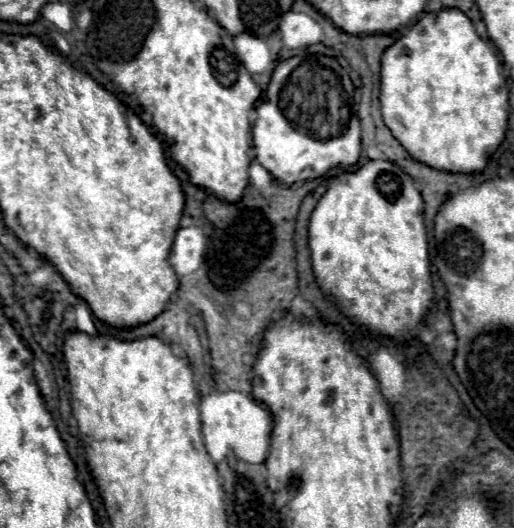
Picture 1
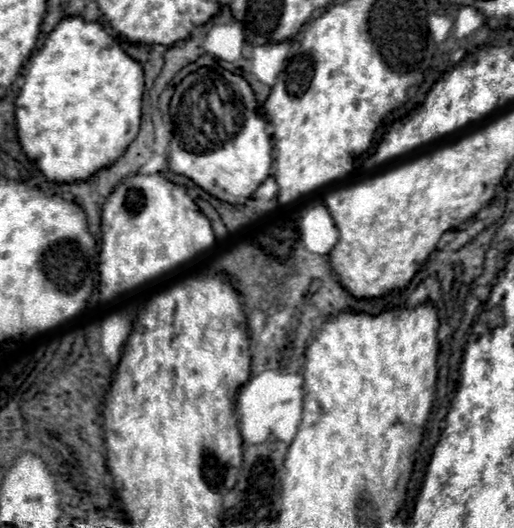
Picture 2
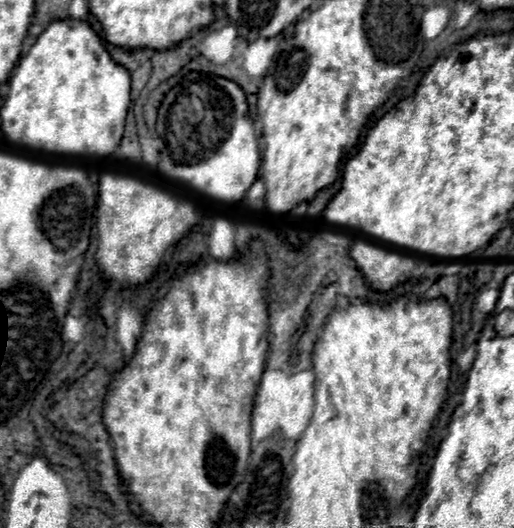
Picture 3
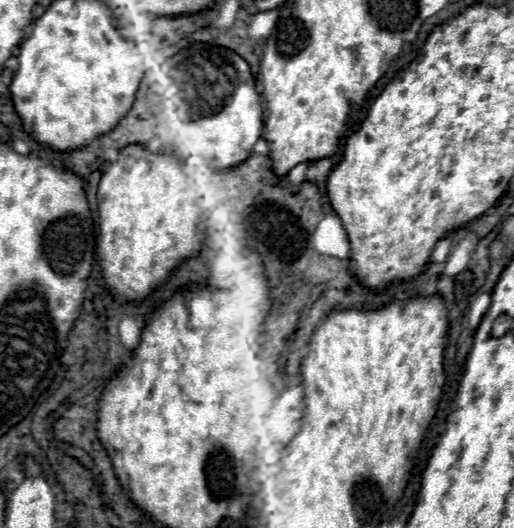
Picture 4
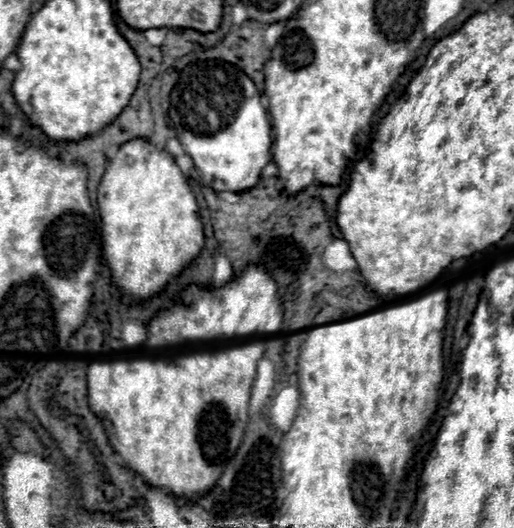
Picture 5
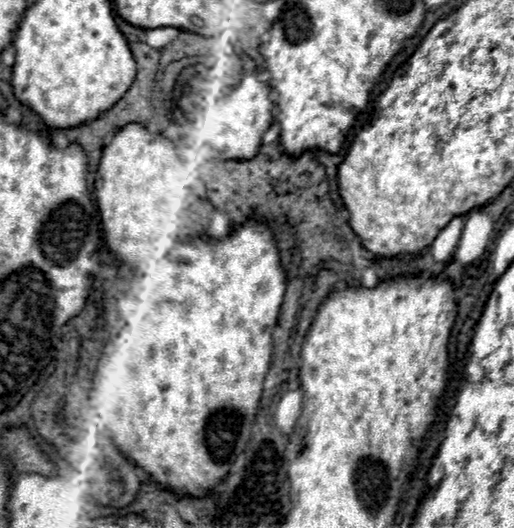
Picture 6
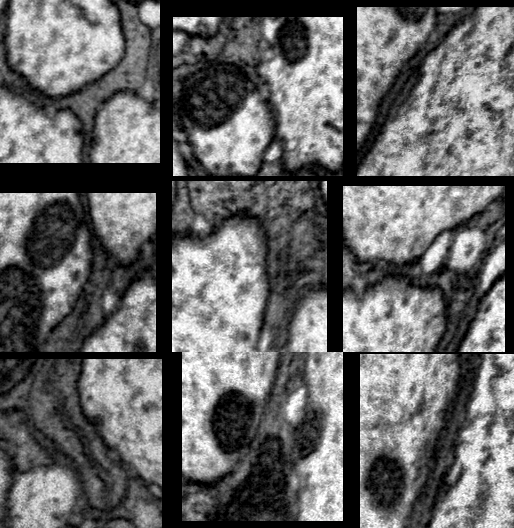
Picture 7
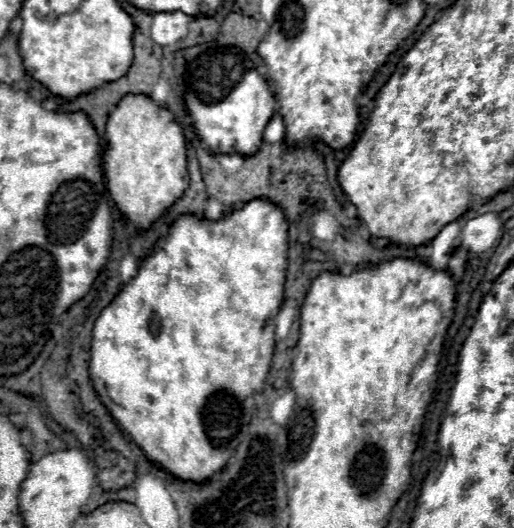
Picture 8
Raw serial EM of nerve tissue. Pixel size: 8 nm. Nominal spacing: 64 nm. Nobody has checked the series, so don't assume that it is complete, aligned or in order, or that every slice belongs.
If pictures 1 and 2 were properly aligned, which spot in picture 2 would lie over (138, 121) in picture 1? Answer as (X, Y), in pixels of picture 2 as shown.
(385, 141)

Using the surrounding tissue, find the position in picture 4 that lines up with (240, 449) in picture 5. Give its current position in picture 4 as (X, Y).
(250, 476)

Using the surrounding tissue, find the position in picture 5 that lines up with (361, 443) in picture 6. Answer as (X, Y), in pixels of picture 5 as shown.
(356, 436)

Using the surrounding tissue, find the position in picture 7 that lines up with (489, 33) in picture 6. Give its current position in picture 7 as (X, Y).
(501, 47)

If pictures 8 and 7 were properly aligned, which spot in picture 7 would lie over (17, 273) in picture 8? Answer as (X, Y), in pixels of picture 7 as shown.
(1, 289)

